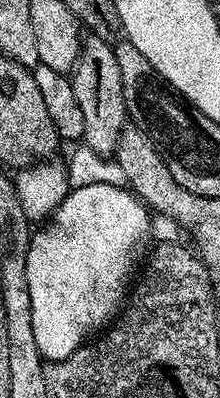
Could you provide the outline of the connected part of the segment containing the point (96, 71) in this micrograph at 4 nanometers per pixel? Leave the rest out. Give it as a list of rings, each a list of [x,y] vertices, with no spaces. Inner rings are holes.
[[[92,34],[86,35],[81,45],[81,57],[71,73],[75,98],[83,113],[83,143],[91,146],[91,150],[100,156],[107,157],[116,153],[119,134],[127,124],[123,82],[113,50],[114,45],[110,41]]]

